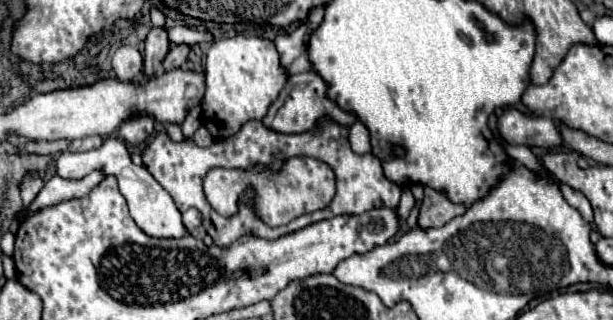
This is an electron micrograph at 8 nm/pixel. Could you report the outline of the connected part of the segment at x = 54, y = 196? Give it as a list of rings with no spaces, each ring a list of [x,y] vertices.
[[[95,171],[95,173],[91,173],[83,179],[63,179],[59,175],[53,175],[45,183],[41,193],[33,199],[33,203],[27,207],[27,213],[35,213],[39,209],[53,207],[55,203],[61,203],[61,201],[67,201],[67,199],[83,197],[101,181],[103,181],[103,173],[99,173],[99,171]]]

